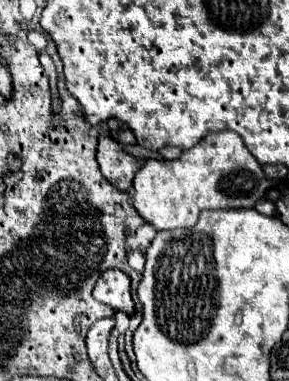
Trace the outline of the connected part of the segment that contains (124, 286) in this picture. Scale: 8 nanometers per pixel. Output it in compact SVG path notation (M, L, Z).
M108 269L102 277L98 277L94 287L94 299L128 315L134 315L136 311L130 293L130 277L118 269Z

